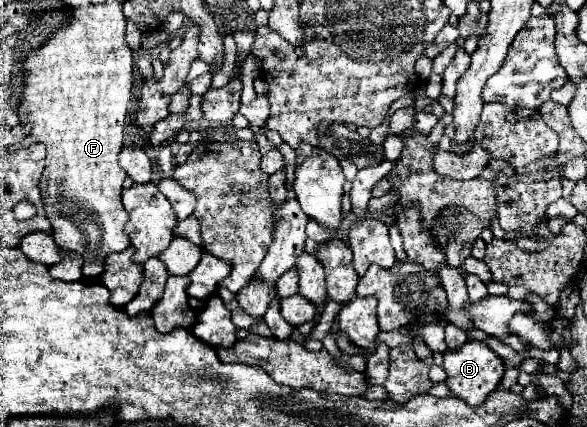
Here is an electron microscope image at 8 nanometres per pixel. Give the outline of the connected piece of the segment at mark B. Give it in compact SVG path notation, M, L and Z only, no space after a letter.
M476 340L466 342L458 350L446 350L444 352L444 366L442 368L444 368L446 376L448 376L446 378L446 386L450 388L452 396L464 400L470 406L484 404L488 394L498 388L500 378L504 374L502 360L484 342L476 342Z

